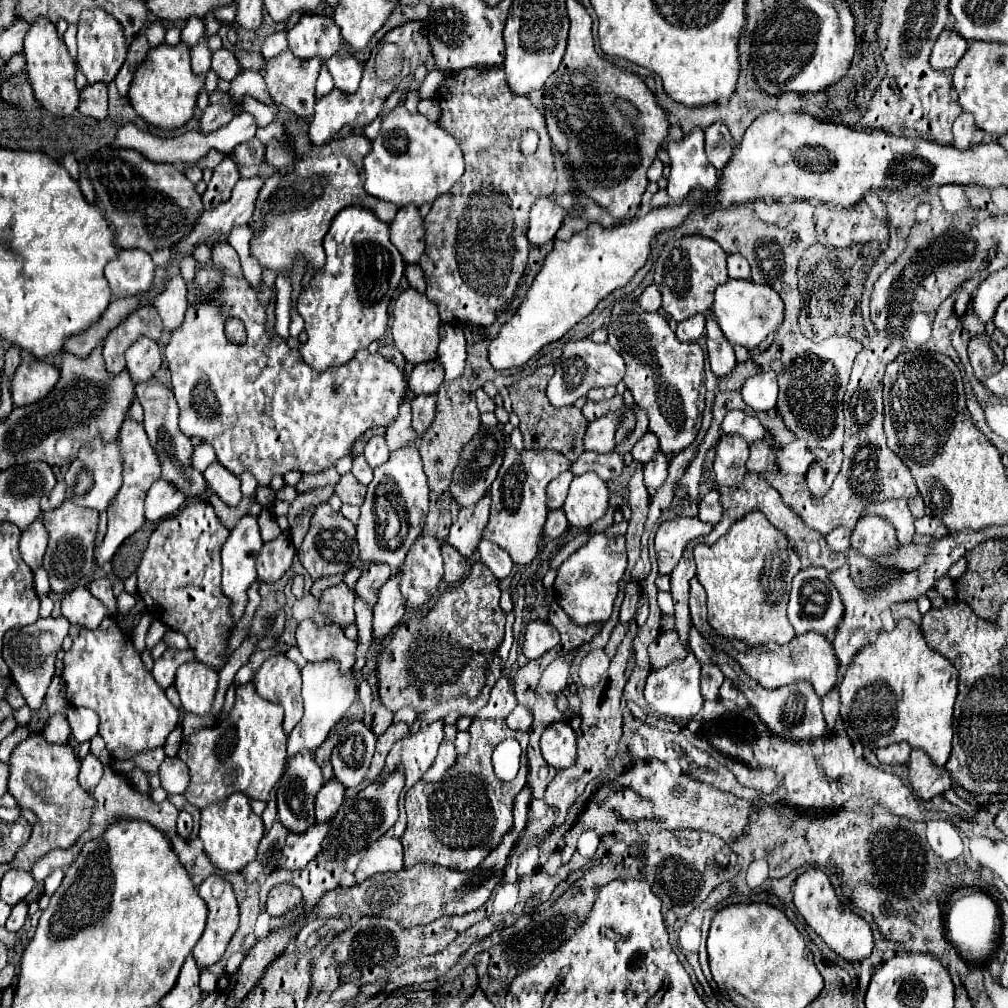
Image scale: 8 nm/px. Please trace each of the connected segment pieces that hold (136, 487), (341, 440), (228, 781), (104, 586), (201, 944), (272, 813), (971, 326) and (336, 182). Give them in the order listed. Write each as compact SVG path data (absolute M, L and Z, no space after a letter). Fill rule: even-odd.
M127 418L121 426L121 454L123 454L123 486L119 488L117 496L107 508L109 514L109 524L107 524L107 534L103 542L95 550L95 560L99 566L109 562L115 554L115 550L121 546L125 538L129 538L133 532L137 532L143 522L145 522L145 494L149 486L161 476L161 466L159 466L159 456L149 444L149 438L145 434L143 422L135 422L133 418Z
M223 274L223 286L219 286L211 296L207 296L203 302L195 302L187 308L187 316L185 316L185 322L171 334L171 342L167 344L167 360L169 360L169 370L171 370L171 376L173 376L173 394L177 398L177 404L179 404L179 428L185 436L197 436L201 438L203 442L211 444L217 452L217 458L219 462L231 470L235 476L243 474L243 472L251 472L255 478L257 478L257 486L269 486L269 480L273 474L285 474L289 470L297 470L301 474L317 474L321 470L327 470L331 466L335 466L335 462L347 454L351 454L351 448L353 448L353 442L363 436L369 428L373 426L389 426L397 414L399 414L399 404L403 402L403 398L407 396L409 392L409 374L403 370L403 368L397 368L391 360L383 358L379 352L371 354L367 348L365 350L359 350L347 364L343 366L337 366L337 368L329 368L325 372L317 372L313 368L309 368L299 350L295 348L289 348L287 346L287 340L283 340L275 328L267 330L265 322L267 322L267 308L269 304L275 300L275 288L269 288L265 284L261 284L259 288L253 288L245 278L243 274L239 276L231 276L231 274ZM231 316L237 316L245 322L245 328L247 328L247 342L245 344L233 344L225 338L225 320L231 318Z
M253 682L237 686L235 706L231 712L217 724L187 736L179 748L177 756L187 764L191 776L189 788L183 792L183 796L199 810L235 792L267 802L269 792L285 770L287 736L281 724L283 710L279 704L261 698Z
M97 578L95 582L91 582L89 590L95 598L99 598L111 610L111 614L115 614L117 602L115 602L115 596L113 596L113 590L111 590L111 582L107 578Z
M217 874L203 880L203 884L199 886L199 896L205 900L205 904L209 908L209 916L207 916L205 932L199 938L199 942L195 944L195 948L193 948L193 958L197 960L197 964L201 968L209 968L211 964L215 964L223 956L229 940L233 938L233 934L235 934L235 930L239 926L239 906L237 906L231 884L229 882L225 884L225 880L221 876L217 876Z
M273 790L273 796L271 796L271 800L267 802L267 808L261 814L261 820L265 824L265 830L269 830L273 826L275 818L277 818L277 804L275 804L275 790Z
M969 302L969 304L967 304L965 316L963 316L963 326L965 326L965 330L969 330L969 332L971 332L971 336L981 334L981 332L985 330L985 324L983 324L983 322L975 316L975 312L973 312L973 302Z
M353 132L353 136L349 134L347 138L329 140L321 146L313 146L305 138L303 144L297 146L295 170L281 178L277 190L263 206L263 212L267 212L267 224L263 232L253 236L251 240L251 252L257 256L261 266L271 268L275 272L291 274L293 258L297 254L303 254L307 260L307 268L319 272L325 264L323 238L329 230L329 224L337 212L351 204L369 208L377 218L381 218L387 224L395 218L395 214L399 212L397 206L373 198L363 188L363 158L369 152L369 148L371 142L357 132Z

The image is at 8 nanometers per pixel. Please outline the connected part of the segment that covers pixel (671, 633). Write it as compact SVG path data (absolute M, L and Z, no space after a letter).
M665 630L659 634L657 642L653 642L649 646L649 656L651 656L651 666L653 670L665 668L671 660L677 658L685 658L685 654L689 652L689 648L685 644L681 644L679 634L675 630Z

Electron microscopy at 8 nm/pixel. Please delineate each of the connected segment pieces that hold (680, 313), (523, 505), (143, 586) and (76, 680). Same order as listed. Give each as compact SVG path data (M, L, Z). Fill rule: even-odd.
M683 236L679 240L669 240L661 248L655 262L655 284L663 294L663 310L677 322L709 310L713 304L713 290L729 280L725 258L727 254L723 248L705 236Z
M509 446L505 450L503 466L491 484L491 518L485 526L483 538L507 550L515 564L529 564L539 550L543 524L549 512L545 488L553 478L557 478L561 472L567 472L569 468L571 460L559 452L547 448L517 452L513 446Z
M191 502L155 528L137 568L137 592L153 618L169 626L169 630L185 634L195 650L195 658L219 670L227 664L227 642L221 642L221 630L229 626L229 600L221 590L221 546L225 544L227 536L229 530L221 524L209 502Z
M105 618L99 628L87 630L81 628L79 636L73 640L69 652L63 658L63 682L65 682L65 696L71 706L85 706L99 714L99 734L103 736L107 750L113 758L133 758L137 752L147 748L157 748L165 744L169 732L177 726L179 710L167 700L165 690L157 686L153 674L143 666L139 652L135 650L130 638L125 638L121 628L117 626L115 618Z

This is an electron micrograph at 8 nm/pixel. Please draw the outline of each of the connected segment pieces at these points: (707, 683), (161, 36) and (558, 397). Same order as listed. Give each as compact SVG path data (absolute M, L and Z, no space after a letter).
M705 664L701 670L701 694L705 700L719 700L719 686L725 676L717 664Z
M153 22L153 24L147 26L145 36L147 36L147 40L149 40L151 46L157 46L157 44L165 42L165 32L167 32L167 30L165 30L165 26L163 26L161 22Z
M591 338L575 340L563 348L561 358L555 364L555 376L551 378L551 382L547 386L547 396L549 396L549 402L557 408L569 406L577 398L587 396L587 392L591 388L617 386L617 382L623 378L623 374L625 374L625 362L623 362L621 354L617 354L609 344L597 344Z

